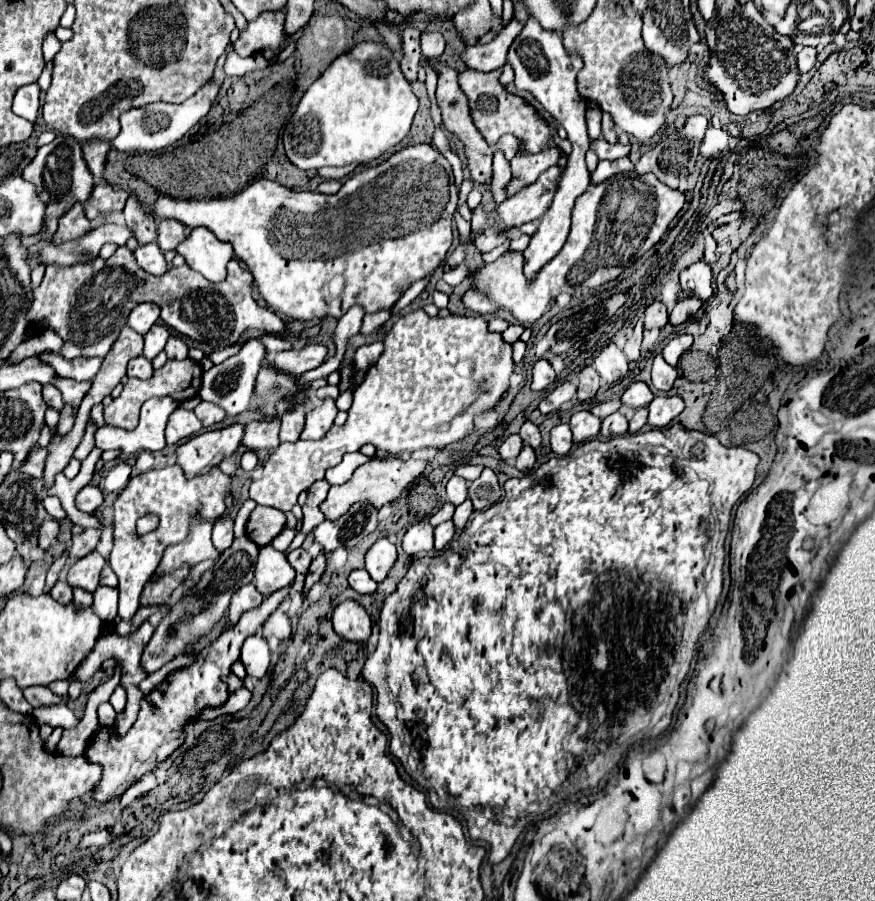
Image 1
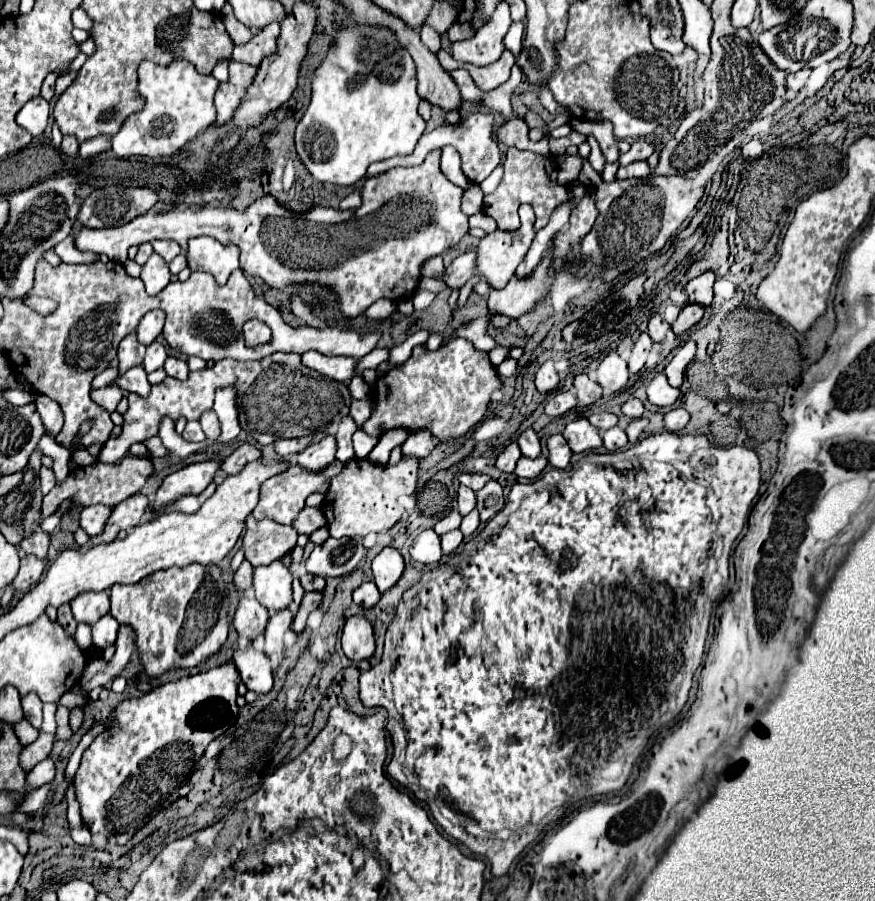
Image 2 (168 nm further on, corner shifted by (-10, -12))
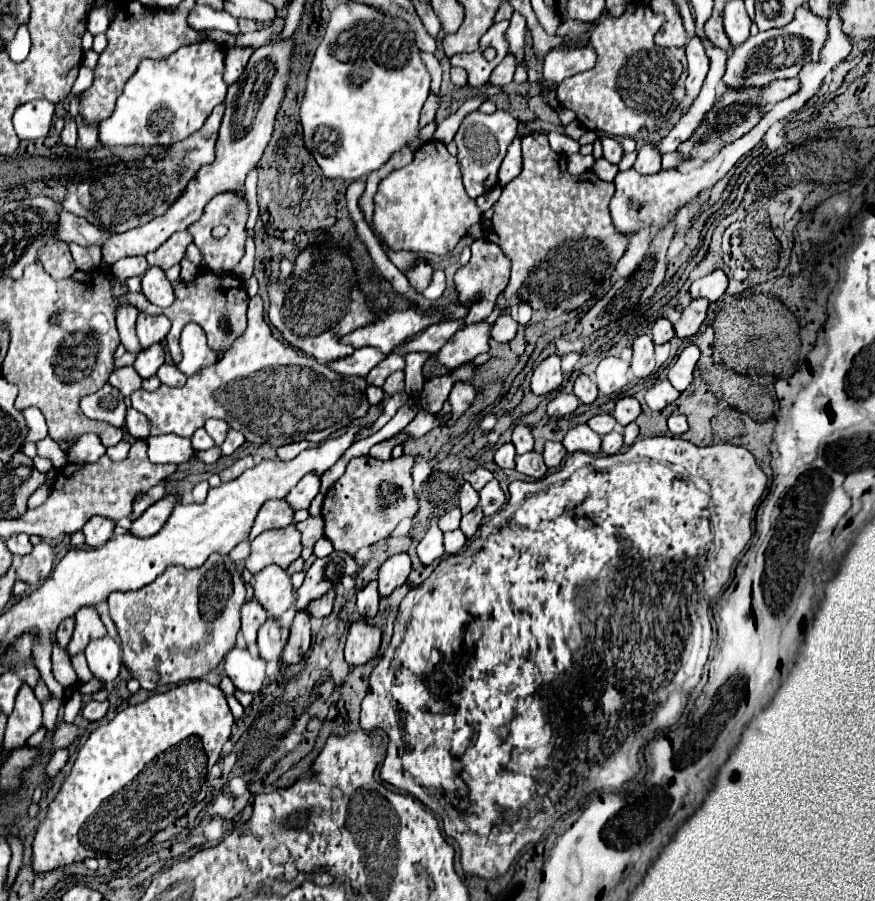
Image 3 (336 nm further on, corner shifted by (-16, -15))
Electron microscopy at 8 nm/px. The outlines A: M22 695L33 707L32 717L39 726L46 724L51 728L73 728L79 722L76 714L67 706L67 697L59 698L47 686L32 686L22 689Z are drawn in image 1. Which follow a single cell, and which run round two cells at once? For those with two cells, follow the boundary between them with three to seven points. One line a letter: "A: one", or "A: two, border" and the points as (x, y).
A: two, border (66, 705), (64, 703), (47, 704), (33, 709)

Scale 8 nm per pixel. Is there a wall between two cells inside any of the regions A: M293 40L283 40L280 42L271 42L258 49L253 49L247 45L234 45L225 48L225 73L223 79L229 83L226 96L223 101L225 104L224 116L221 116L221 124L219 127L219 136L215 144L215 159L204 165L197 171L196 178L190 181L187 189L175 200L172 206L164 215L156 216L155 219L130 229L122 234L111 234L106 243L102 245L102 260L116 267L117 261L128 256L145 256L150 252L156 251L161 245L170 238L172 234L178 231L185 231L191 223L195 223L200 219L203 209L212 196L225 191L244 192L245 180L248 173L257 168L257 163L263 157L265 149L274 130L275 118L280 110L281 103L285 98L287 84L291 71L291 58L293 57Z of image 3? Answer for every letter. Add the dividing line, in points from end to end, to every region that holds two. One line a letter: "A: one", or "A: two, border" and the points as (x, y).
A: two, border (255, 50), (249, 56), (239, 77), (229, 83)

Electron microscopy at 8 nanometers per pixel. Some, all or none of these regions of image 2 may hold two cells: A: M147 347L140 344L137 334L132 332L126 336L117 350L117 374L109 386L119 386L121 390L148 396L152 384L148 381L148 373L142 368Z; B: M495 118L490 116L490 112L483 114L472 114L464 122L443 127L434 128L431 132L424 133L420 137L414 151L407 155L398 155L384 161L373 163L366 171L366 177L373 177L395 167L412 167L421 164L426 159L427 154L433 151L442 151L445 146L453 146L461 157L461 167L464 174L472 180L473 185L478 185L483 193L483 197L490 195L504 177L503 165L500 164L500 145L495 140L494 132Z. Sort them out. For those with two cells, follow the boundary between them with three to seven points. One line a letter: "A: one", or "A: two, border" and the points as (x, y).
A: two, border (141, 366), (135, 365), (131, 367), (116, 381), (117, 384)
B: two, border (499, 163), (489, 174), (478, 185)

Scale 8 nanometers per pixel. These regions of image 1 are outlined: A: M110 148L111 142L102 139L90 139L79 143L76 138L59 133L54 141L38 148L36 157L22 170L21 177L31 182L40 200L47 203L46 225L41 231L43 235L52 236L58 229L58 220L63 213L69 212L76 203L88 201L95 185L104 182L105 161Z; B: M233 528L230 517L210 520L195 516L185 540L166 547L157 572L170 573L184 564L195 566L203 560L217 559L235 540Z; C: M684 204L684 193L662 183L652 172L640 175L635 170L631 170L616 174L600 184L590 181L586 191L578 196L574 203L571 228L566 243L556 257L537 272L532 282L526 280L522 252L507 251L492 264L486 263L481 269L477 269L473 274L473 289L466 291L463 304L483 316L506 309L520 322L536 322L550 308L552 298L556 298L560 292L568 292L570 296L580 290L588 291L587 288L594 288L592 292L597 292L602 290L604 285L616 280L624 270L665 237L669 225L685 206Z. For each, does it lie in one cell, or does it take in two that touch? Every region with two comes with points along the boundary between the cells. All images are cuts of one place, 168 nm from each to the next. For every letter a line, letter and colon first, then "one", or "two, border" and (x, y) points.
A: two, border (81, 143), (81, 155), (87, 165), (87, 170), (96, 183)
B: two, border (217, 519), (213, 524), (210, 538), (211, 544), (218, 554)
C: one

